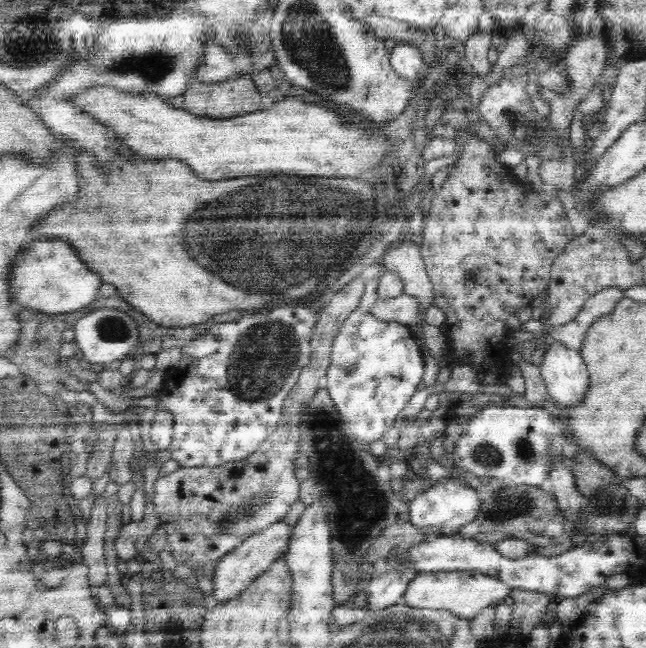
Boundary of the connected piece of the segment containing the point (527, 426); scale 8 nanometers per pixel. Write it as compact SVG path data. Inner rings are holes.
M484 406L456 439L451 453L453 466L479 477L500 479L505 487L538 487L549 479L553 470L552 458L571 453L571 439L562 436L562 427L563 423L553 416L551 409Z

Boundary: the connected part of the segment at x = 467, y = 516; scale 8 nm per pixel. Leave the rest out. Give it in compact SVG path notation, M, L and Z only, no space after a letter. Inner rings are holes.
M459 477L444 478L420 493L420 496L416 496L409 506L409 523L424 530L424 535L428 535L429 530L432 530L430 535L448 537L458 535L464 524L472 522L478 516L482 502L478 493L462 483Z

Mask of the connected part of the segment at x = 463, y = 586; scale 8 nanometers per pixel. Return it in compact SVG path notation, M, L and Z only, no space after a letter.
M454 570L454 572L418 573L408 584L403 594L405 605L418 609L452 612L456 617L472 619L484 608L493 606L511 594L512 588L499 578L475 570Z

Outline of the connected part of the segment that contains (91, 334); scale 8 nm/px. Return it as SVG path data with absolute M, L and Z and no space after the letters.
M115 308L94 310L80 318L73 326L77 354L83 364L108 364L114 360L137 356L140 345L140 329L132 316Z

